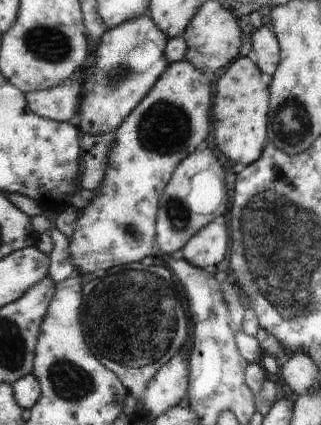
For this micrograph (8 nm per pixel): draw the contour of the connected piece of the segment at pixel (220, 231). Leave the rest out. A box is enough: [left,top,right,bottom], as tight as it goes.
[180,221,228,269]

